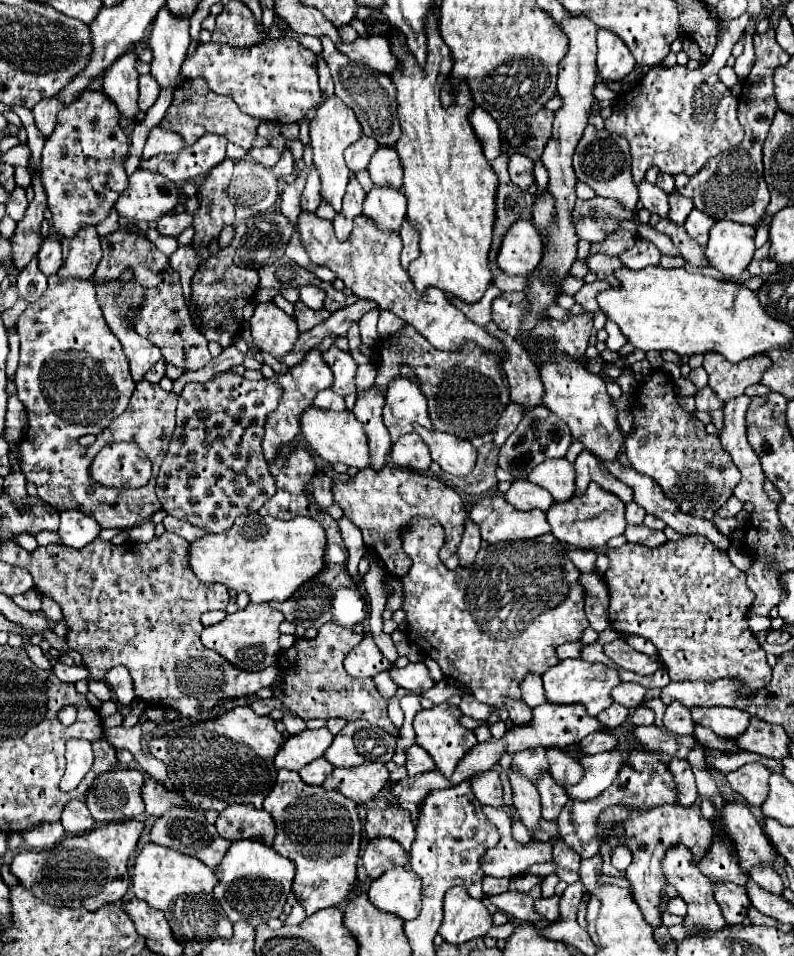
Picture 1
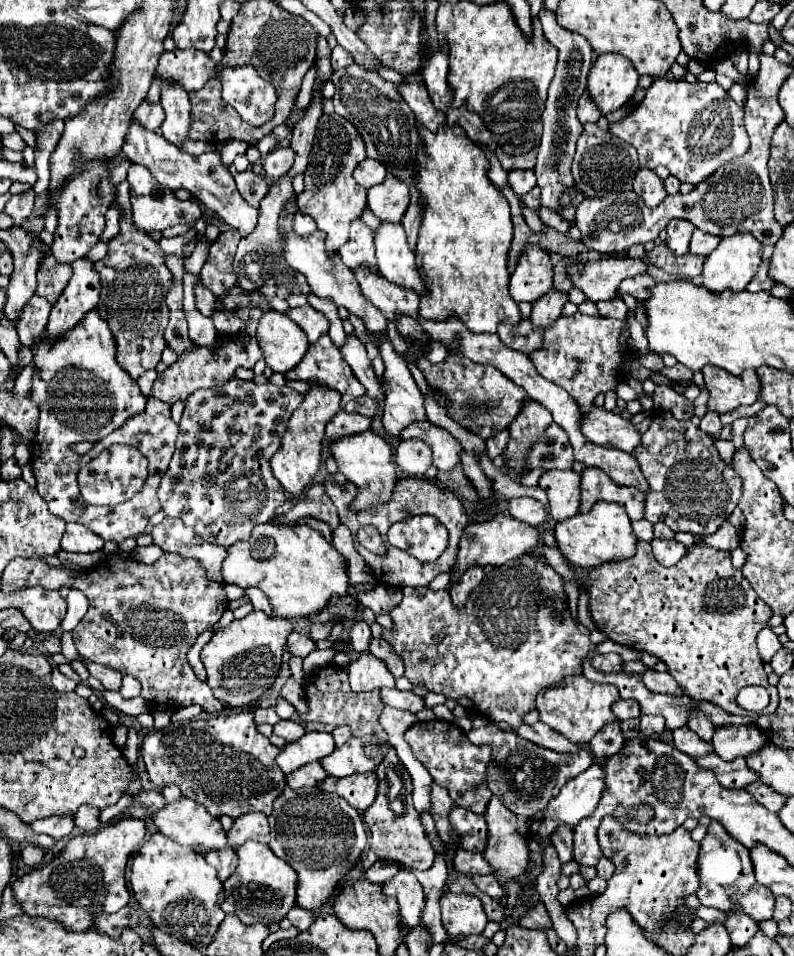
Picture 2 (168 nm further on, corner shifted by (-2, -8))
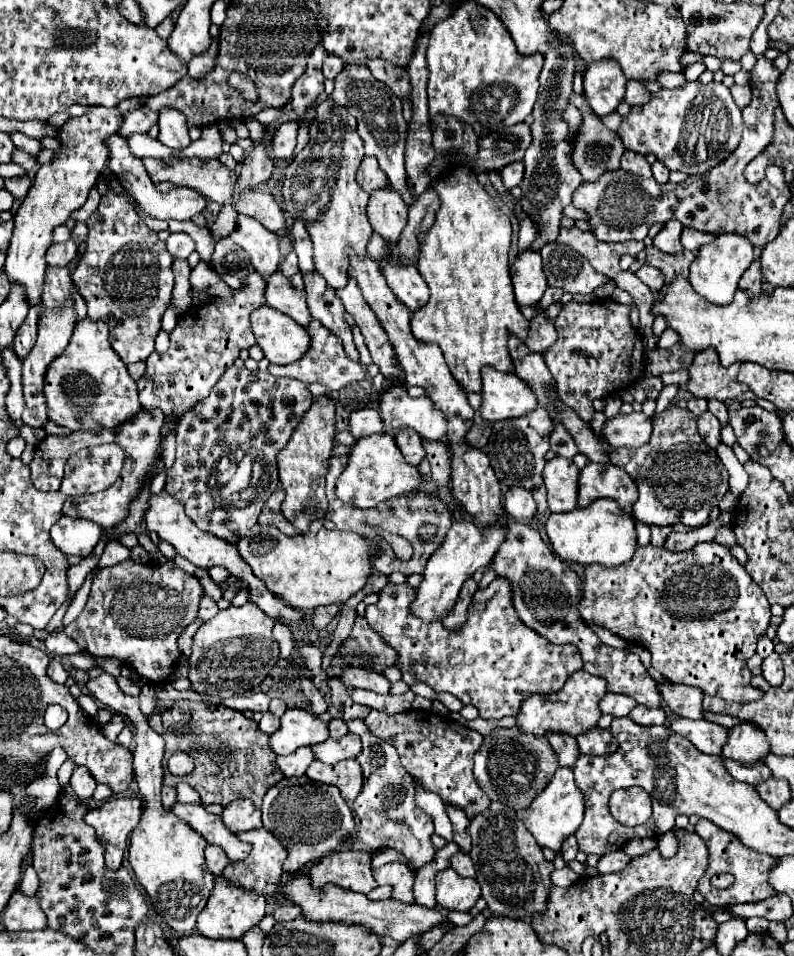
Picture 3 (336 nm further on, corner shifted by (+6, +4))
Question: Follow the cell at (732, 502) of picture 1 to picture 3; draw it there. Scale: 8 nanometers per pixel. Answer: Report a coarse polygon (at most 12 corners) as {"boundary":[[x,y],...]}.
{"boundary":[[720,529],[714,541],[724,547],[734,547],[732,529]]}

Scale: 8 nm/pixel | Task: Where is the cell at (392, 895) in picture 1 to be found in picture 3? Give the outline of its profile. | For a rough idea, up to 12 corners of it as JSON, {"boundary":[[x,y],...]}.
{"boundary":[[404,863],[374,869],[378,885],[392,887],[392,899],[414,903],[414,873]]}

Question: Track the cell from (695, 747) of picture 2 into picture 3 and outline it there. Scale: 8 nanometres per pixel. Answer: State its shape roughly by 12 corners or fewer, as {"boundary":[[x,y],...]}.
{"boundary":[[678,717],[670,723],[702,753],[720,755],[726,727]]}

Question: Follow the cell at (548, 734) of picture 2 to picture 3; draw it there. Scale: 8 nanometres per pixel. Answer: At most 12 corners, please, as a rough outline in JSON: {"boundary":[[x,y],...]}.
{"boundary":[[554,733],[548,739],[560,767],[572,767],[578,759],[574,737]]}

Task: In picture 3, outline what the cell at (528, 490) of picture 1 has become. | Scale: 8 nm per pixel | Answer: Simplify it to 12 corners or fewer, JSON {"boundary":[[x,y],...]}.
{"boundary":[[510,487],[504,509],[516,521],[536,517],[538,505],[522,487]]}

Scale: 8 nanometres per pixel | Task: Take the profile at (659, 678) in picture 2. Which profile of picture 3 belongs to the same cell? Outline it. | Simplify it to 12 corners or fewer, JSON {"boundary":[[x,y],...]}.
{"boundary":[[658,685],[668,707],[702,719],[702,689]]}

